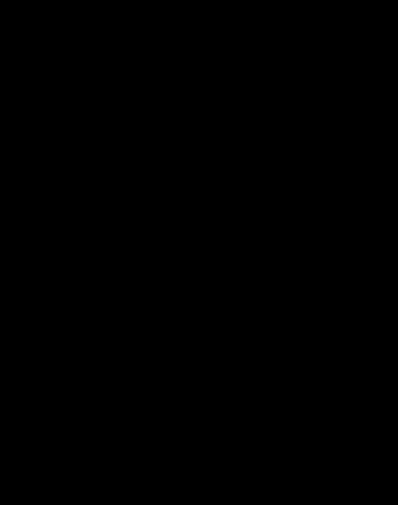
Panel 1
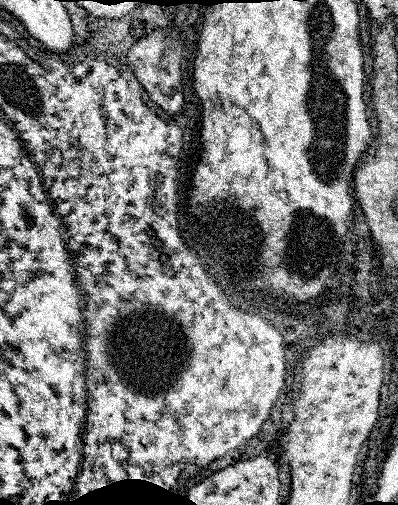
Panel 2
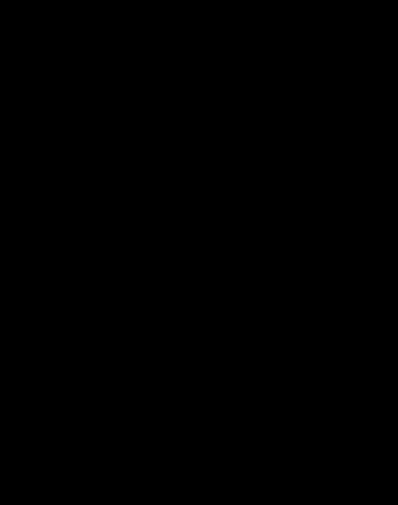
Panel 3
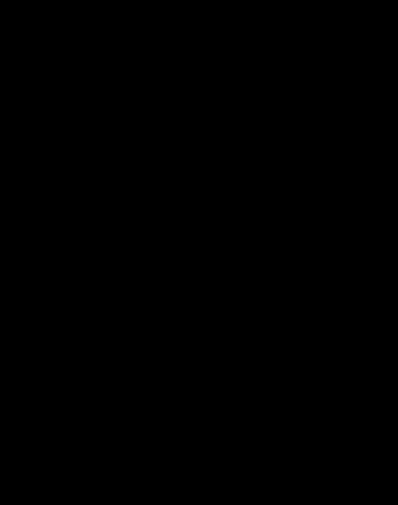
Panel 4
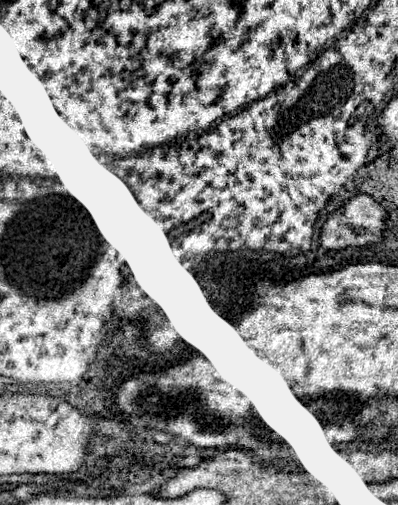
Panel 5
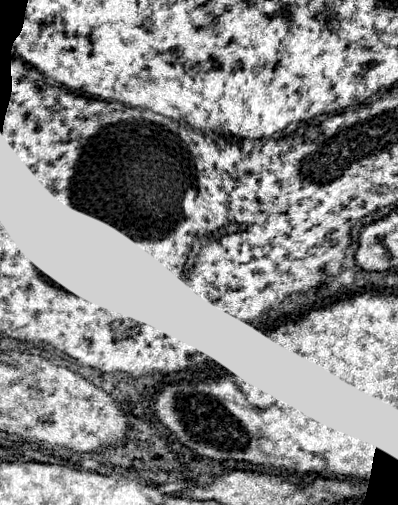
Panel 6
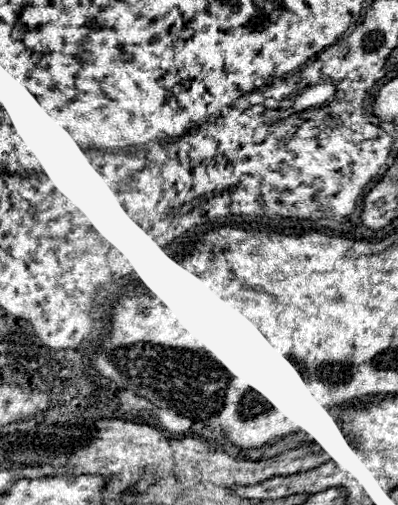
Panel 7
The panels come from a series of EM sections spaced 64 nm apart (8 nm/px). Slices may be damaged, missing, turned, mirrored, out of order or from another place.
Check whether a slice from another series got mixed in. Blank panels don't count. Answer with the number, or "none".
none

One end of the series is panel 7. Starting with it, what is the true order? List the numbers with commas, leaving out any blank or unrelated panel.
7, 2, 5, 6

